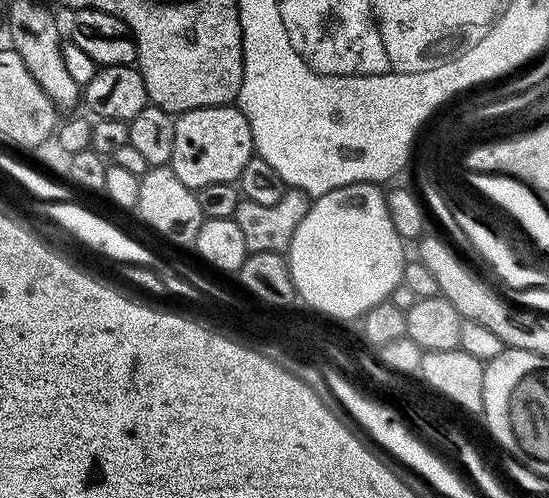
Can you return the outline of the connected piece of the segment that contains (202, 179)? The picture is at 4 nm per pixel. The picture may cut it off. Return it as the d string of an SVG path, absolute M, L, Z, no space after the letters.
M239 107L199 108L176 116L174 154L170 166L174 174L178 174L178 182L186 187L195 190L214 182L236 184L253 155L250 126Z

